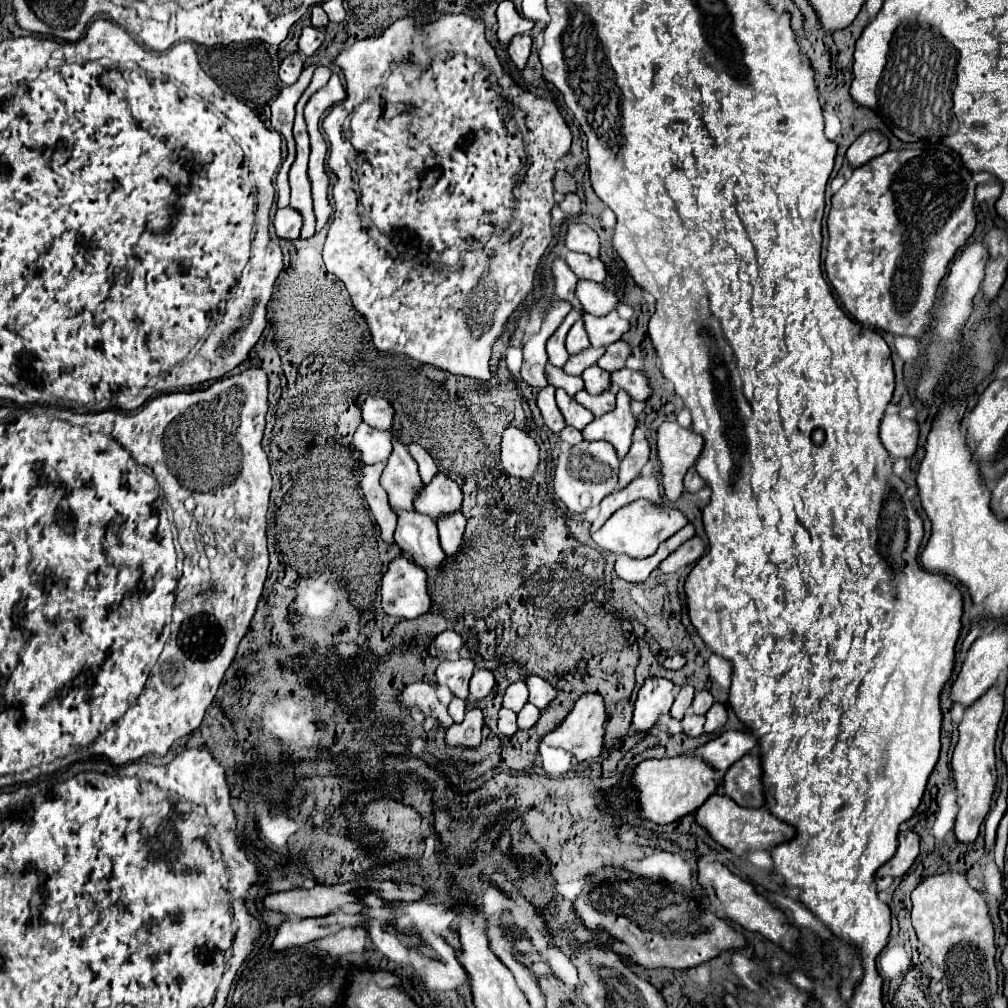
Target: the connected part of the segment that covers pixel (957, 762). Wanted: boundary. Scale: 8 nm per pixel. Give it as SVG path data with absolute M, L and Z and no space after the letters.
M991 686L977 702L965 708L965 716L959 724L959 742L953 750L953 776L957 782L959 814L955 820L955 836L959 842L973 842L979 836L979 828L991 808L991 798L997 784L995 774L995 738L999 720L1003 714L1003 694L997 686Z

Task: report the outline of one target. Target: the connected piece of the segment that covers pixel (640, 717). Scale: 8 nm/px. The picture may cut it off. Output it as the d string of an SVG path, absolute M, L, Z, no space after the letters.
M649 678L639 692L633 714L633 726L639 734L649 732L661 714L667 714L673 704L673 682L665 678Z

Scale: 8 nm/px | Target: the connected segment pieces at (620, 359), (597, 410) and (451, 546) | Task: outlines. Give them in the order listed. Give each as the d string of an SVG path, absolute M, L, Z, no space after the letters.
M623 340L611 344L605 352L605 356L597 362L599 368L607 370L607 372L617 372L621 368L625 368L625 360L631 356L631 346Z
M581 390L575 400L585 406L587 410L591 410L595 416L603 416L605 412L611 412L615 408L615 394L613 392L605 392L605 394L599 394L599 396L593 396L589 394L587 390Z
M461 510L453 514L441 514L439 522L439 540L441 548L447 556L455 556L463 544L463 532L465 532L465 516Z

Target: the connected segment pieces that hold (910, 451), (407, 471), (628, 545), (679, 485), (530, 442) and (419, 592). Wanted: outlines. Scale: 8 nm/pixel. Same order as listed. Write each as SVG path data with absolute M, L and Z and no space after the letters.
M887 410L881 422L881 442L893 458L911 458L917 452L919 440L919 422L905 420L899 414Z
M393 434L393 452L381 474L381 486L389 494L389 504L401 510L413 510L413 496L421 488L417 462L411 458L407 446Z
M637 500L631 502L629 506L623 506L621 510L617 510L595 534L593 540L601 550L609 550L615 554L627 554L631 558L649 558L663 540L671 538L675 532L679 532L683 526L687 524L687 518L675 510L675 508L667 508L667 506L655 506L649 500Z
M663 422L657 430L659 462L663 476L663 490L669 500L683 494L683 478L697 462L703 448L703 438L691 428L681 428L677 422Z
M507 428L501 442L501 464L509 474L531 484L539 464L537 442L519 428Z
M397 556L383 574L381 608L399 618L417 618L431 608L427 594L427 574L413 560Z

